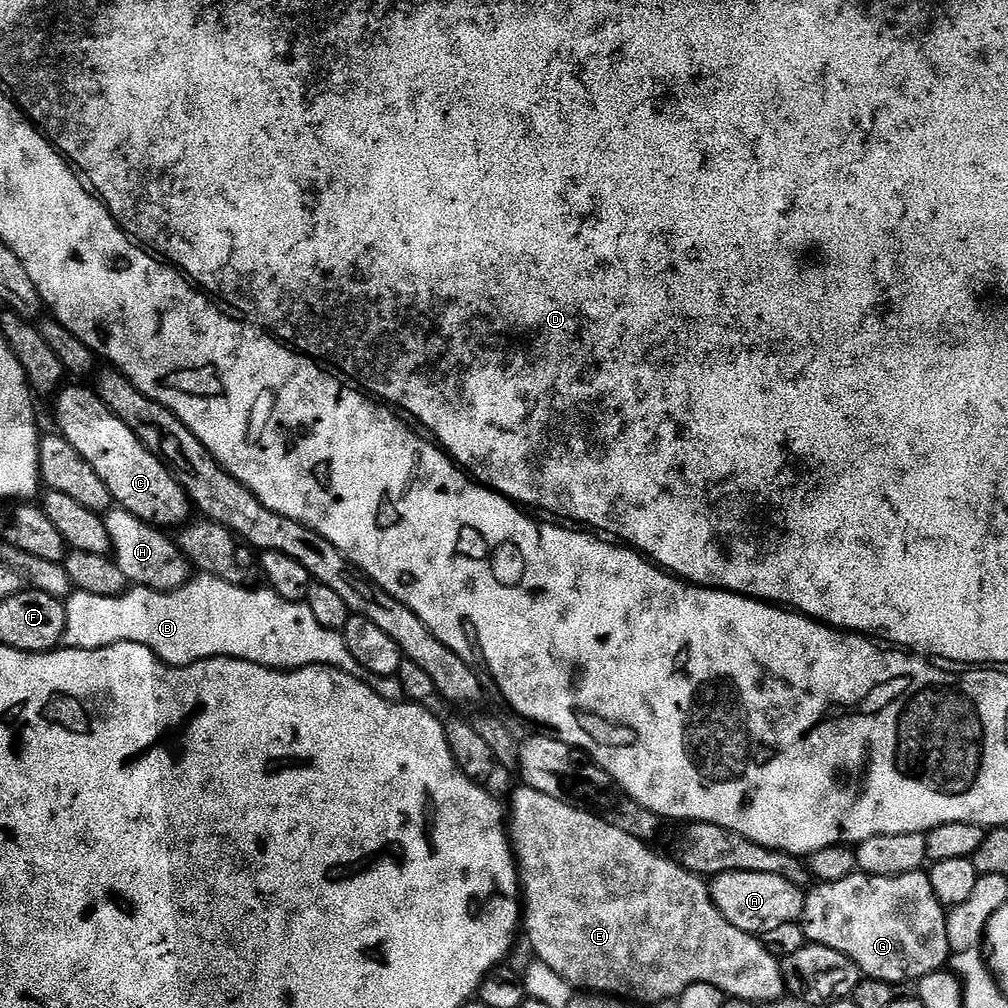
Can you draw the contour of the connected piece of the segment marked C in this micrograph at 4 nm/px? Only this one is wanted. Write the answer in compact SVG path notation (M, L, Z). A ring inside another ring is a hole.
M61 387L55 397L55 399L57 398L56 424L60 427L57 428L59 435L64 436L70 442L70 446L74 446L74 450L78 450L78 454L82 454L82 458L86 458L86 462L90 462L90 466L94 466L94 474L98 474L98 478L102 478L102 482L106 482L113 501L130 514L134 514L139 520L144 520L147 524L161 530L172 530L168 528L174 527L173 529L175 529L177 526L183 525L189 519L190 501L180 483L168 471L167 464L163 464L138 439L134 430L130 430L130 426L126 426L126 422L122 422L100 401L99 395L93 389L91 392L88 388L68 387Z

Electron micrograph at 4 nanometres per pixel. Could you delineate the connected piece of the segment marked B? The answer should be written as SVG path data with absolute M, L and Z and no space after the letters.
M200 574L189 579L182 587L174 589L173 592L155 592L153 588L139 586L129 587L121 596L99 596L73 591L64 600L64 609L66 610L66 630L62 644L65 648L98 650L106 646L130 642L138 646L146 646L159 660L173 666L196 664L200 660L217 658L248 660L252 664L262 665L263 668L277 670L295 670L306 668L309 664L321 664L327 668L342 670L355 680L366 681L378 695L386 698L386 702L399 704L405 699L399 675L368 674L367 670L350 654L344 641L343 631L335 632L322 626L322 622L314 618L314 613L307 602L302 604L290 602L267 586L239 588L225 580Z

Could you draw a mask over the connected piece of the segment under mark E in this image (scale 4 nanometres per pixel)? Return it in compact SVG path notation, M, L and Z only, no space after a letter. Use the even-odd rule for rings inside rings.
M520 786L520 789L512 796L512 808L510 804L510 839L512 841L512 851L515 855L516 862L518 865L518 871L520 873L520 887L522 889L522 928L523 931L528 931L528 940L532 943L532 952L537 961L546 966L550 966L550 970L554 970L554 974L558 974L568 984L572 985L573 989L583 990L588 994L603 994L613 998L623 998L625 1001L631 1002L631 1000L637 1000L640 1004L649 1004L649 1006L655 1006L663 1000L674 1000L677 999L681 994L682 990L686 990L686 986L694 986L698 982L710 982L710 986L718 986L718 990L724 992L725 997L733 1000L748 1000L753 1006L764 1006L771 1005L773 1000L781 999L785 995L786 989L784 986L784 979L780 973L780 960L777 957L770 955L767 950L764 949L763 939L757 938L751 932L743 932L738 930L738 926L734 926L730 922L726 922L726 918L722 918L720 911L714 906L712 901L712 893L709 885L705 883L699 876L695 876L693 872L687 872L675 859L669 858L667 860L664 856L659 856L658 853L652 849L645 841L638 839L638 837L632 837L621 825L611 820L603 820L600 816L595 816L592 812L587 812L584 808L575 808L572 804L567 804L567 799L564 798L550 798L550 794L538 794L538 790L529 788L527 786Z

